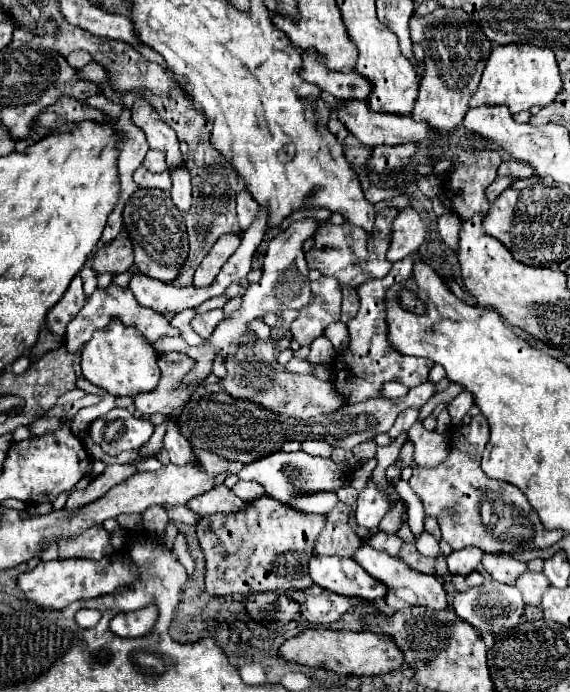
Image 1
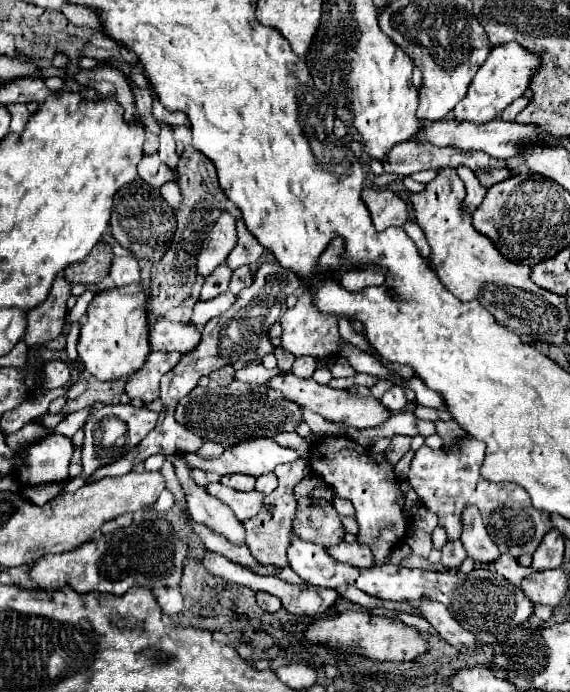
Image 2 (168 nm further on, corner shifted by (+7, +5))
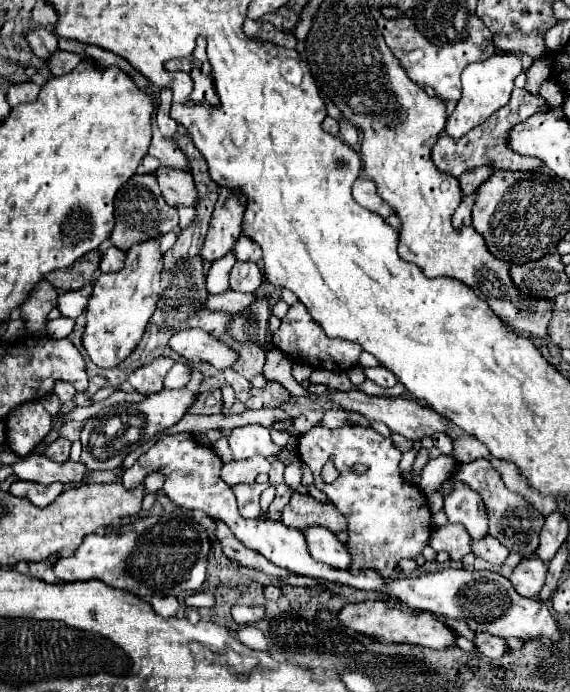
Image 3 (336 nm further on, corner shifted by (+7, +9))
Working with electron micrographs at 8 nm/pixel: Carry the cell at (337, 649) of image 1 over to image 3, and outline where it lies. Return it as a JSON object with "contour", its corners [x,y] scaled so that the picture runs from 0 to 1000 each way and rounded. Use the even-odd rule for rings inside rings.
{"contour":[[[644,867],[644,870],[630,870],[630,873],[609,873],[598,879],[591,896],[598,905],[616,908],[619,913],[630,913],[637,919],[651,919],[665,928],[732,931],[732,934],[756,936],[756,939],[781,939],[798,925],[798,916],[781,902],[763,896],[763,890],[756,884],[721,882],[721,879],[707,876],[704,870],[668,870],[668,867],[651,870],[651,867]]]}

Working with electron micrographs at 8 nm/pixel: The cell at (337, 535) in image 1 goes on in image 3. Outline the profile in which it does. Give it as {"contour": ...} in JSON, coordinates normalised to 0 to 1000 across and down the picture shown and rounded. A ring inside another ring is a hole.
{"contour":[[[514,711],[507,728],[496,734],[493,754],[525,769],[549,760],[577,763],[584,772],[609,766],[609,751],[584,728],[560,728],[549,717],[525,711]]]}

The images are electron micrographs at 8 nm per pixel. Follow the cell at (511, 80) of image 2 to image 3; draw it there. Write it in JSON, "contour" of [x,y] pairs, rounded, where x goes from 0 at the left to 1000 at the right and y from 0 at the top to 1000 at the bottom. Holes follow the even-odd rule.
{"contour":[[[879,75],[879,78],[865,78],[847,90],[833,90],[826,95],[819,95],[809,107],[809,118],[812,118],[812,139],[802,147],[798,159],[791,162],[791,168],[784,171],[784,182],[781,191],[795,199],[809,199],[816,197],[826,185],[840,182],[844,176],[851,176],[858,171],[861,162],[875,159],[879,153],[886,153],[896,142],[896,130],[900,130],[900,118],[904,113],[914,107],[914,84],[907,78],[893,78],[893,75]]]}

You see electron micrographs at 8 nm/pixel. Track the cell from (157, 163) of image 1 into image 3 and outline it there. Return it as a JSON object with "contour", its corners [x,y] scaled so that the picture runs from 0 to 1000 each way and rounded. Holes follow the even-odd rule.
{"contour":[[[282,240],[272,249],[272,257],[282,269],[286,286],[300,295],[321,295],[321,298],[339,298],[346,289],[346,275],[339,269],[339,257],[328,246],[311,246],[311,243],[293,243]]]}

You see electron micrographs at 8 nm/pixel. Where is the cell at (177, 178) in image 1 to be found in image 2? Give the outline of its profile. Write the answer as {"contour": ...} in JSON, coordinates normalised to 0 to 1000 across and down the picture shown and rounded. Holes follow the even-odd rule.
{"contour":[[[282,176],[282,197],[279,197],[279,217],[275,217],[279,228],[296,240],[307,243],[314,234],[314,225],[307,220],[307,202],[304,202],[304,188],[296,179]]]}

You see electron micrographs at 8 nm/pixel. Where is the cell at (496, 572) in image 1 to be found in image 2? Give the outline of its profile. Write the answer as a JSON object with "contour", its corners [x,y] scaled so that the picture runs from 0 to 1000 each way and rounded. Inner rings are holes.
{"contour":[[[819,731],[819,737],[812,737],[809,783],[812,783],[816,795],[819,795],[819,801],[833,812],[861,815],[868,806],[879,803],[875,792],[868,789],[868,783],[854,772],[854,763],[847,760],[844,743],[840,743],[840,737],[833,737],[833,731]]]}

